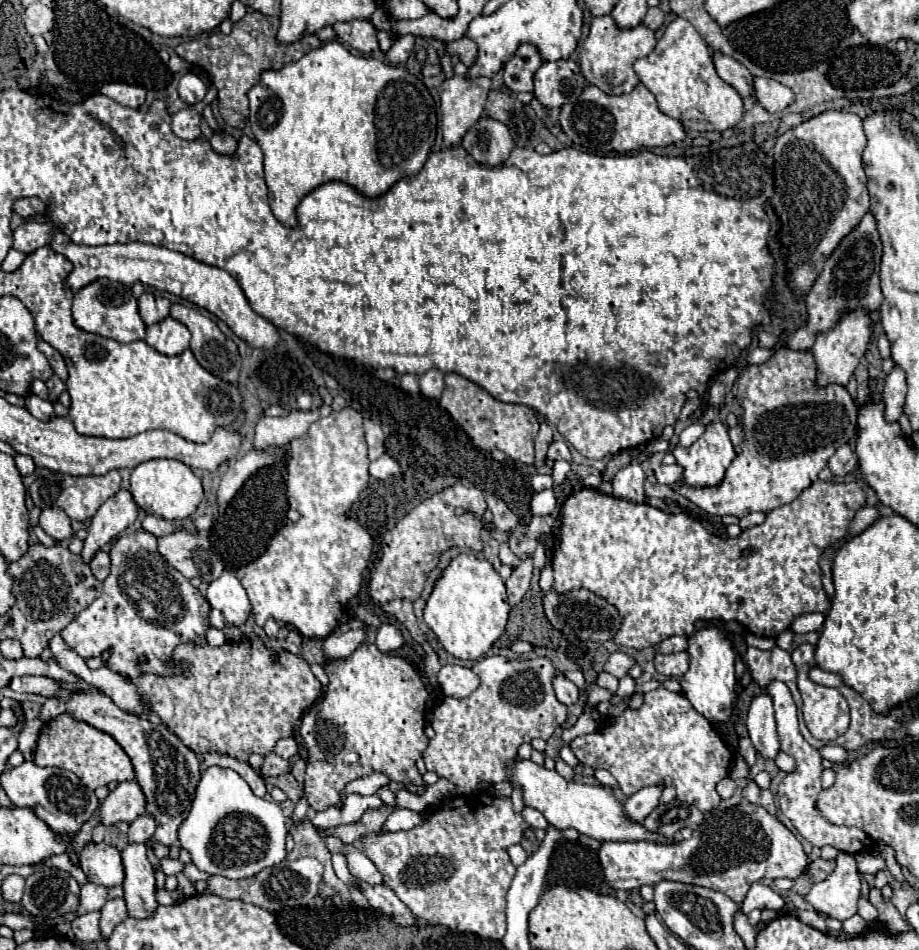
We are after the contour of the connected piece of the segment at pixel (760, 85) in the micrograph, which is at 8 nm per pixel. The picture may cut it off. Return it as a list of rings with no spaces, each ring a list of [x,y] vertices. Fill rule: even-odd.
[[[753,77],[753,97],[769,113],[783,111],[793,103],[793,91],[767,77]]]

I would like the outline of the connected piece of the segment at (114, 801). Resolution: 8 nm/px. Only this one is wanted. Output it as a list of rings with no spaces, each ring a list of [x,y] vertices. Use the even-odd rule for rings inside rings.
[[[123,781],[115,787],[115,791],[109,793],[109,797],[101,805],[101,823],[113,825],[119,821],[135,821],[145,813],[145,795],[139,787],[139,783]]]

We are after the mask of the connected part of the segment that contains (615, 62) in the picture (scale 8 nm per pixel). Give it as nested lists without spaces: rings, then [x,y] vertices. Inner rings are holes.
[[[611,15],[605,17],[595,17],[591,23],[591,33],[589,37],[583,41],[581,47],[581,73],[583,77],[599,87],[601,91],[609,93],[609,95],[621,95],[621,93],[629,93],[639,85],[639,79],[633,71],[633,63],[639,57],[645,57],[653,51],[657,39],[655,33],[645,25],[639,23],[637,27],[631,29],[621,29]]]

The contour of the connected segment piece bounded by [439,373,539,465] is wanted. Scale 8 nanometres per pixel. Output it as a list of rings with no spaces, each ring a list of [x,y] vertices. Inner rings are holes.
[[[457,373],[445,375],[445,389],[443,389],[439,405],[449,411],[449,415],[465,429],[465,433],[471,437],[471,441],[479,449],[483,449],[483,451],[499,449],[499,451],[507,453],[513,461],[519,461],[525,465],[535,463],[533,437],[539,431],[539,421],[527,405],[511,405],[511,403],[497,401],[481,385],[465,379]]]

